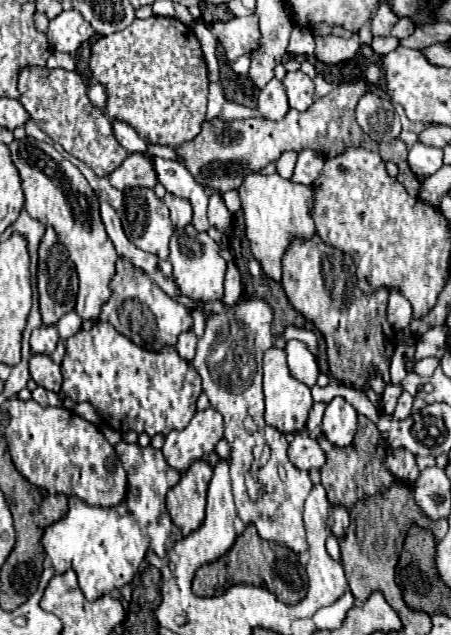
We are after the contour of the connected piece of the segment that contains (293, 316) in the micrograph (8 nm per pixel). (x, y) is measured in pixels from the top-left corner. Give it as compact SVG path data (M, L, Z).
M269 280L269 298L267 298L267 302L271 304L271 308L275 312L273 326L271 326L273 336L281 336L287 326L297 326L297 328L305 326L305 318L289 304L281 284L275 282L275 280Z

